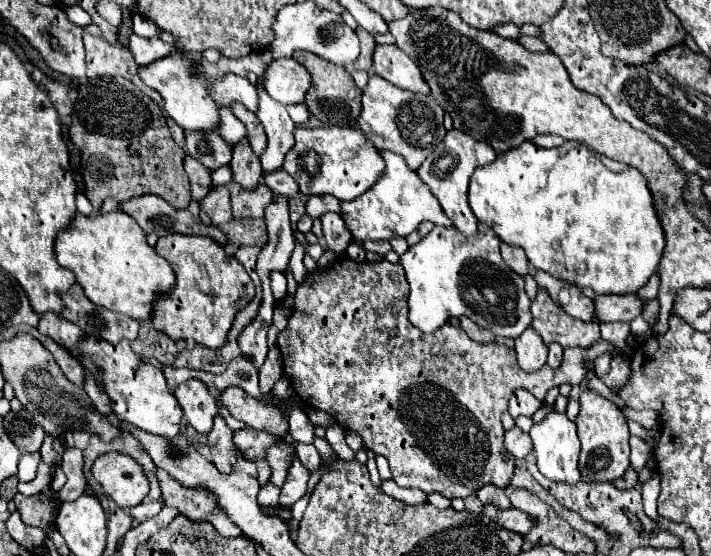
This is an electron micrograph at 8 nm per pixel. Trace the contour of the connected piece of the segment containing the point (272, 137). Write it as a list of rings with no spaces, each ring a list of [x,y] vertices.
[[[257,85],[259,89],[259,111],[257,117],[265,127],[267,133],[267,149],[261,155],[261,167],[263,167],[263,175],[265,173],[273,173],[277,169],[283,167],[283,159],[287,155],[287,151],[293,147],[293,121],[285,111],[285,105],[273,101],[263,89],[261,85]]]

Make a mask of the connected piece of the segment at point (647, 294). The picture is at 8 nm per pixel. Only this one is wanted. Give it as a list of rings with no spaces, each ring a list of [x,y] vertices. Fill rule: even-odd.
[[[651,276],[646,285],[639,289],[637,294],[643,300],[653,300],[657,297],[659,284],[659,276]]]

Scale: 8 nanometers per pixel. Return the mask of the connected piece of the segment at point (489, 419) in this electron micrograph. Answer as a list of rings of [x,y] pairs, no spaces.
[[[341,257],[337,261],[333,261],[329,267],[325,269],[317,269],[311,275],[307,275],[307,279],[303,281],[303,285],[297,287],[295,293],[295,305],[293,305],[293,313],[289,317],[287,327],[277,335],[277,345],[283,357],[283,369],[285,375],[291,379],[291,385],[295,389],[295,393],[301,397],[301,401],[327,411],[335,421],[339,421],[339,427],[343,427],[345,431],[355,431],[357,435],[361,435],[363,443],[375,453],[375,455],[383,455],[389,461],[391,473],[393,473],[393,481],[401,487],[417,487],[425,493],[441,493],[447,499],[455,499],[455,497],[469,497],[473,495],[477,489],[481,489],[483,485],[497,485],[501,489],[505,489],[513,477],[513,467],[515,467],[515,459],[511,453],[507,453],[505,445],[503,445],[503,425],[501,425],[501,413],[507,411],[507,401],[511,397],[511,393],[515,389],[525,389],[529,393],[533,393],[539,401],[545,399],[547,391],[553,387],[558,387],[563,383],[569,385],[579,385],[583,381],[583,377],[587,375],[587,365],[595,361],[595,357],[599,355],[613,355],[615,353],[615,345],[609,345],[607,341],[597,341],[597,345],[593,345],[588,349],[580,347],[566,348],[563,351],[563,361],[557,369],[551,369],[549,365],[545,365],[543,369],[539,369],[537,373],[525,373],[519,365],[517,365],[517,355],[513,353],[513,349],[507,349],[503,345],[479,345],[475,341],[471,341],[465,331],[461,327],[453,327],[451,323],[447,323],[445,327],[441,327],[439,331],[425,335],[421,331],[417,331],[413,325],[409,325],[407,319],[407,295],[409,295],[409,285],[403,273],[401,263],[389,263],[387,259],[379,259],[379,261],[363,261],[357,263],[349,257]]]

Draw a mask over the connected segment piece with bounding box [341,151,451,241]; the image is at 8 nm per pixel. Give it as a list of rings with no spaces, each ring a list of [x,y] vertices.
[[[381,151],[381,157],[385,161],[385,173],[381,175],[381,179],[361,197],[349,203],[341,203],[341,219],[345,221],[351,237],[357,241],[379,241],[391,239],[393,235],[405,237],[415,231],[423,221],[449,227],[451,221],[441,211],[441,205],[435,201],[429,187],[421,183],[417,173],[407,167],[405,159],[391,151]]]

